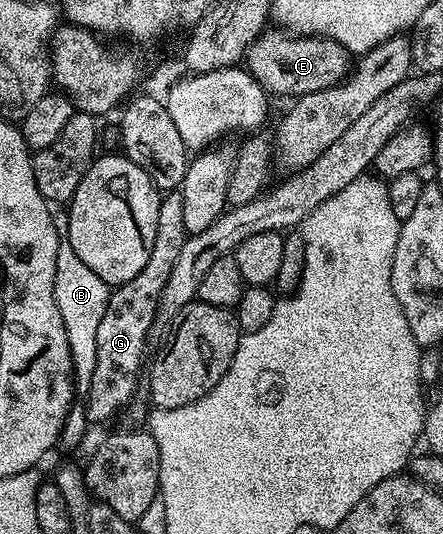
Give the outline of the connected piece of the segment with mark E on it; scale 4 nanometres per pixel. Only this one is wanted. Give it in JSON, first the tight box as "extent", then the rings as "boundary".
{"extent":[244,28,352,96],"boundary":[[[267,28],[247,48],[244,69],[265,88],[267,95],[301,96],[343,82],[352,69],[352,55],[331,38],[319,38],[313,34],[299,36],[281,28]]]}

